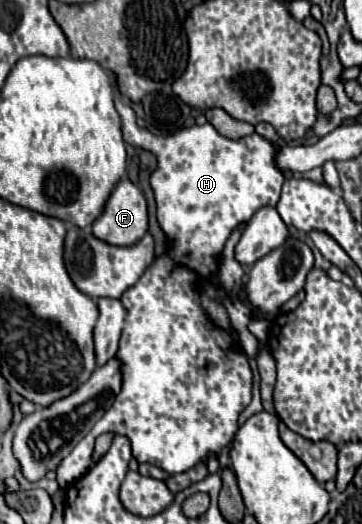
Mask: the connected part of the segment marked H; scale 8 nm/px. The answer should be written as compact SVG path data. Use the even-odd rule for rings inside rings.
M112 74L114 102L122 118L122 134L126 144L134 144L140 150L148 150L158 158L158 168L150 176L150 186L156 198L156 214L160 228L168 238L168 252L154 260L154 264L140 276L136 286L122 294L122 304L128 310L126 326L122 330L118 358L124 362L122 392L116 396L112 408L94 424L90 434L78 442L78 446L62 458L56 470L56 482L66 488L88 472L92 462L92 448L96 436L114 432L128 436L132 452L138 462L148 462L162 468L168 474L186 472L200 460L206 460L210 452L220 454L222 448L234 440L238 430L238 416L252 400L252 370L246 354L236 348L238 334L232 330L228 312L220 304L226 296L220 280L220 254L230 232L240 224L248 222L252 214L262 206L276 206L284 174L274 166L274 148L262 136L252 134L240 140L230 140L218 134L210 124L190 126L172 136L156 136L136 124L134 110L122 102L122 94Z

